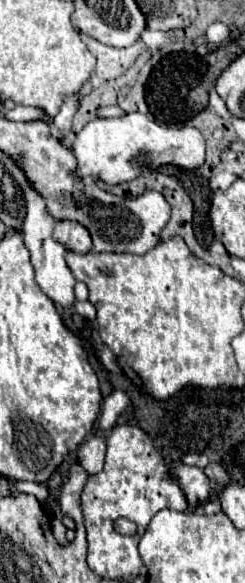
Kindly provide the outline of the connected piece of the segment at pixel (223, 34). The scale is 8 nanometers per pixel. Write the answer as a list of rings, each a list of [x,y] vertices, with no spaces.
[[[213,22],[213,24],[207,28],[205,38],[207,38],[207,42],[211,42],[211,44],[221,44],[223,40],[229,38],[229,28],[227,28],[223,22]]]

